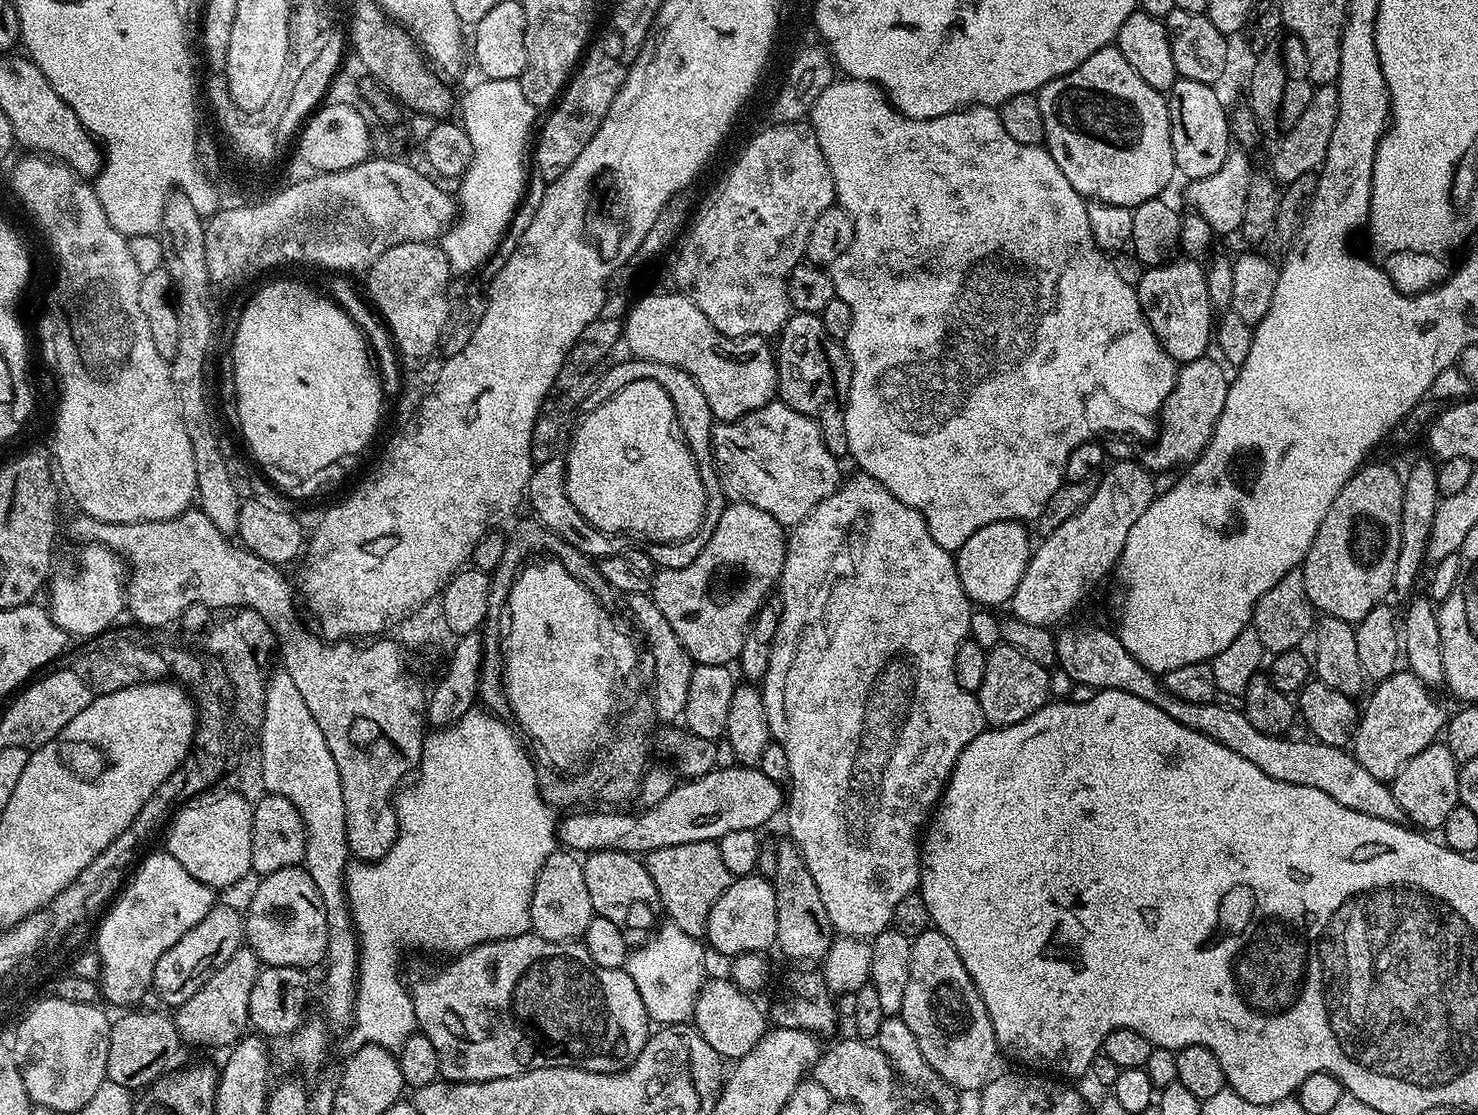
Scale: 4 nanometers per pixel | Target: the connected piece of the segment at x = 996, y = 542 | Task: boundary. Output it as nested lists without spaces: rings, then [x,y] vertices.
[[[999,520],[990,522],[957,548],[954,553],[958,578],[964,587],[964,593],[976,606],[1007,605],[1011,601],[1014,590],[1018,590],[1018,582],[1022,582],[1022,574],[1026,574],[1026,566],[1032,559],[1033,541],[1028,541],[1028,532],[1019,520]]]

